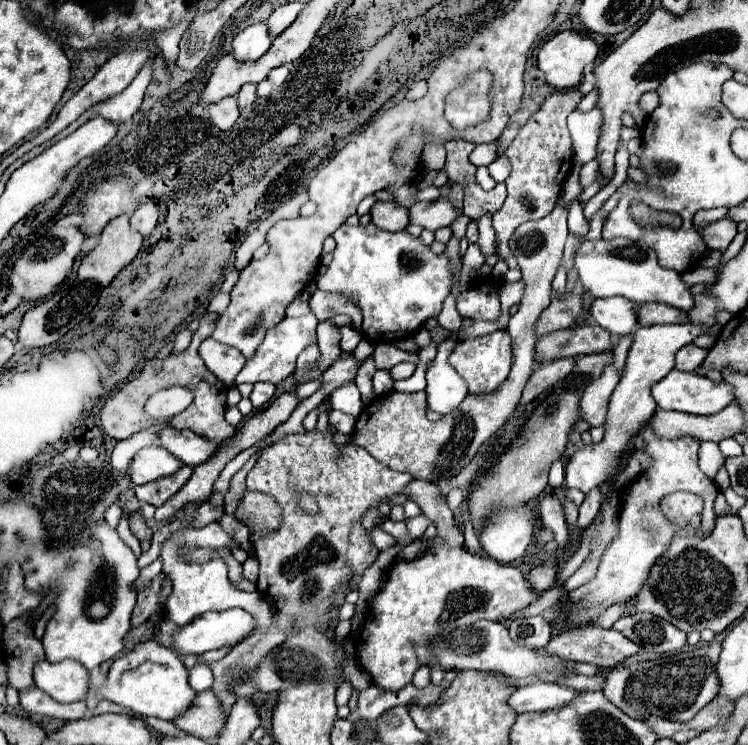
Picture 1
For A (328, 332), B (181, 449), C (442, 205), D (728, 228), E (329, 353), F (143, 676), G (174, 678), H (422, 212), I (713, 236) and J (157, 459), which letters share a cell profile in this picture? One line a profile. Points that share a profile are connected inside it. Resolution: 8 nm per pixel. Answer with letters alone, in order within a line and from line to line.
A E
B
C H
D I
F G
J

